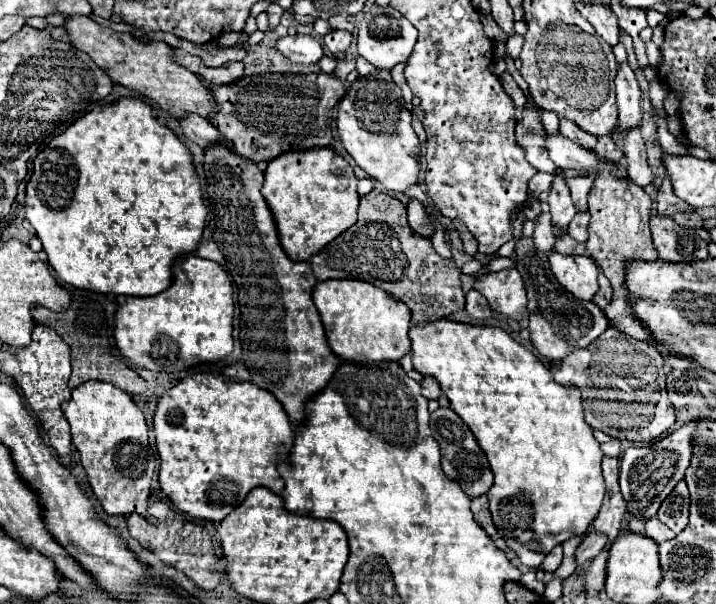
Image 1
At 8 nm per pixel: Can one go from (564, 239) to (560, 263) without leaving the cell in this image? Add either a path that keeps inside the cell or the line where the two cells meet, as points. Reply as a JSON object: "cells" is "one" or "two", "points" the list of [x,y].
{"cells":"two","points":[[554,249],[557,252],[560,252],[561,254],[590,256]]}

